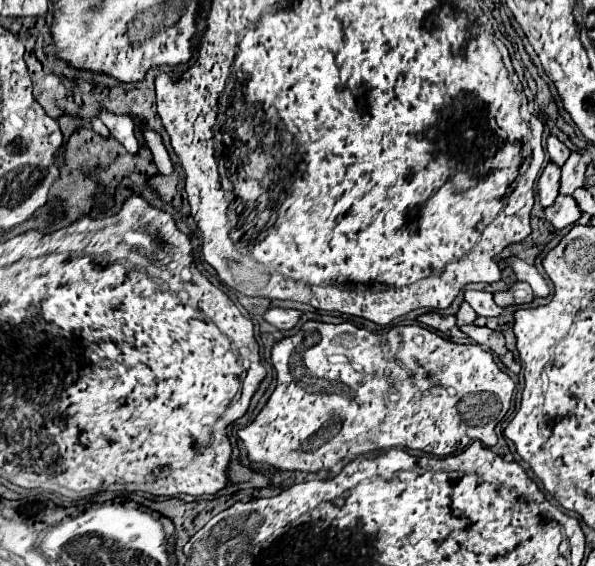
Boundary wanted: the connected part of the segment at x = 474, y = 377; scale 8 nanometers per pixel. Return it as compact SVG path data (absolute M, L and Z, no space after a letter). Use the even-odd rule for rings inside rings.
M309 319L295 335L273 343L271 363L277 371L277 387L253 423L239 429L249 461L269 473L323 473L331 471L339 461L349 463L351 459L367 457L359 455L379 451L367 457L373 459L393 447L425 451L437 457L461 453L471 441L493 447L497 443L495 425L501 413L505 417L509 411L517 385L497 367L493 355L479 345L461 345L417 325L397 325L379 335L347 321L333 325ZM347 447L357 447L357 453L345 453Z

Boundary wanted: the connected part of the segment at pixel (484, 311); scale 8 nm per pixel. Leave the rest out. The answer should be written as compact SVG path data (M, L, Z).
M465 291L463 297L465 297L465 301L475 309L477 315L497 317L497 315L501 313L501 307L495 305L493 295L487 293L487 291Z

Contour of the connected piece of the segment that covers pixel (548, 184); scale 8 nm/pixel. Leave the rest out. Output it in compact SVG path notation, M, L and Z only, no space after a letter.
M553 161L547 163L547 167L543 169L537 187L539 187L539 199L543 207L553 205L557 193L559 193L559 175L561 175L561 167L555 165Z

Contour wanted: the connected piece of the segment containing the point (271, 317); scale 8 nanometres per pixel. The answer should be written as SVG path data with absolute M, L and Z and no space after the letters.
M269 307L261 317L263 317L267 323L271 323L273 327L277 327L277 329L291 329L291 327L295 327L295 323L299 321L301 311Z

